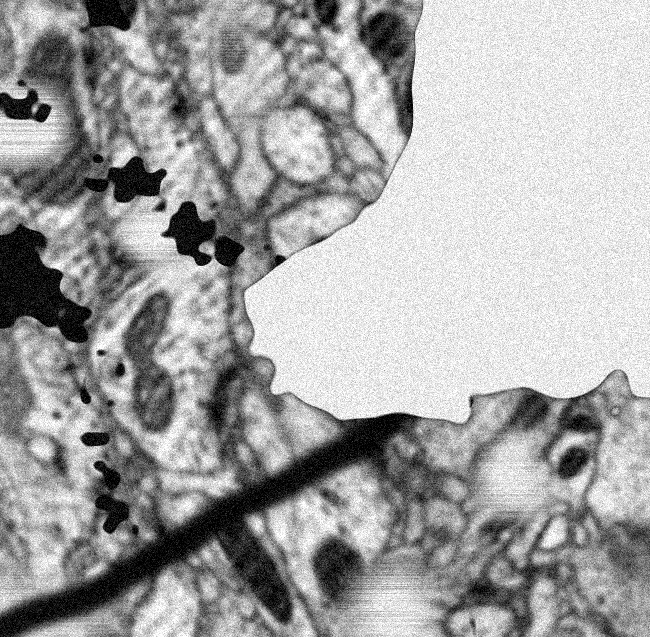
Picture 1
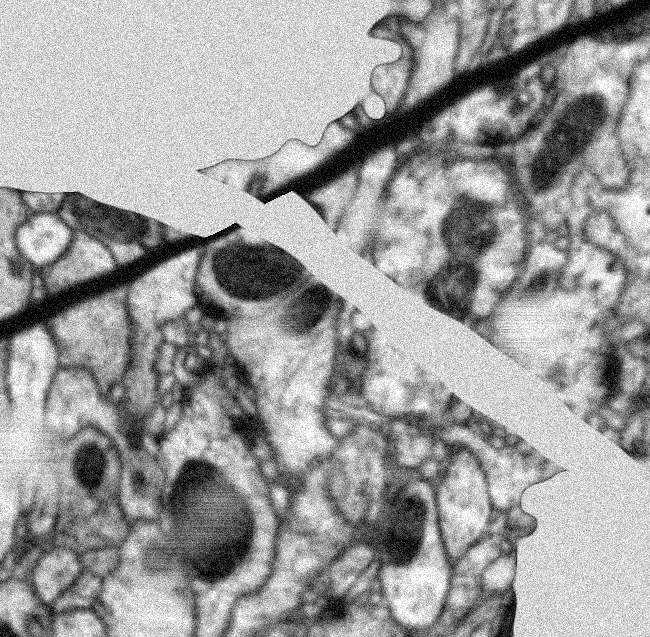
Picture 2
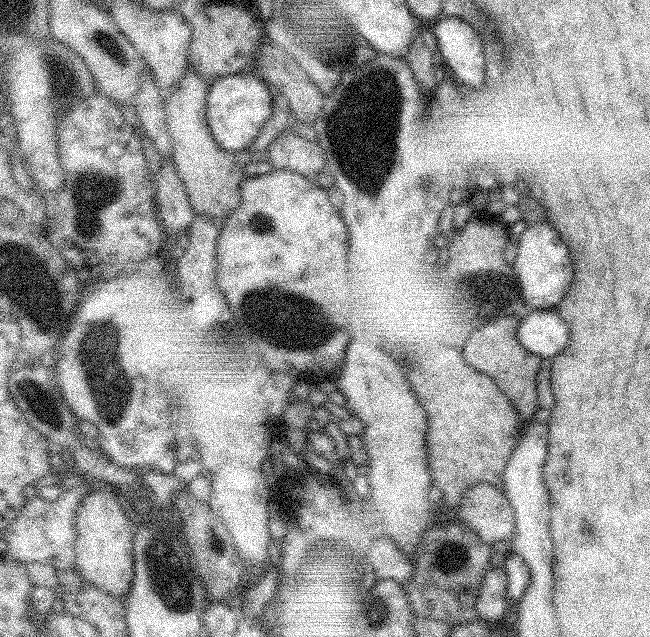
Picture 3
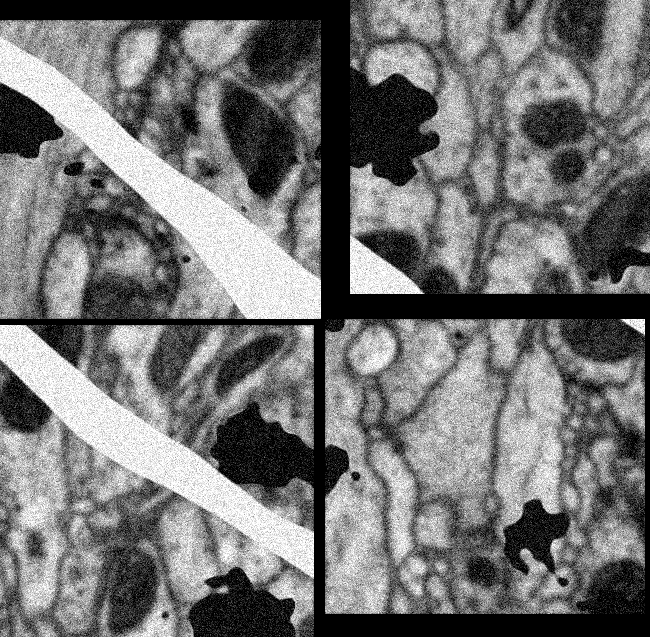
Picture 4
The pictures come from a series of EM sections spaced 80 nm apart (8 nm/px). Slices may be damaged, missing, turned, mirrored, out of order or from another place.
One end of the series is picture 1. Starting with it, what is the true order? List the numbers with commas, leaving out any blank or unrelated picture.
1, 2, 3, 4

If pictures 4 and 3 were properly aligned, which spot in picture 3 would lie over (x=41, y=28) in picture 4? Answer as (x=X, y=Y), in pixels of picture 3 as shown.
(x=549, y=15)

